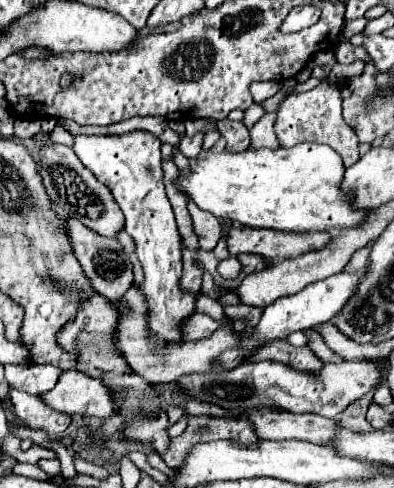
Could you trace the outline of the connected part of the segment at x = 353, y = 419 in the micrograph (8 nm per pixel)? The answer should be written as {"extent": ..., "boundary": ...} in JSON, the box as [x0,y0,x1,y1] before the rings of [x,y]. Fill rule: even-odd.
{"extent":[340,390,374,432],"boundary":[[[374,390],[366,392],[366,394],[360,396],[356,402],[352,402],[352,404],[340,414],[340,424],[342,424],[342,426],[350,426],[350,430],[358,430],[358,432],[374,430],[374,428],[366,422],[366,410],[368,410],[368,406],[372,404],[372,396],[374,396]]]}

